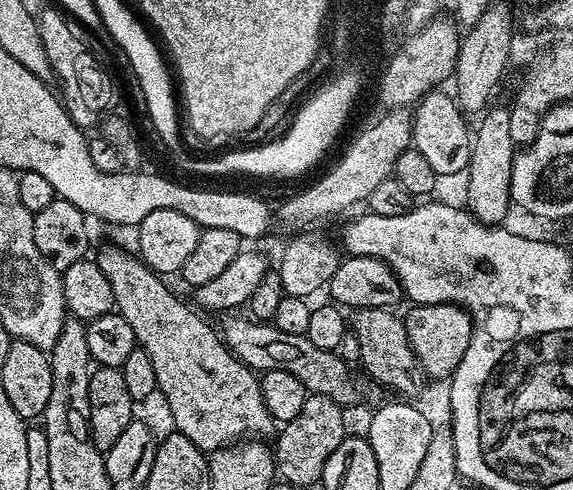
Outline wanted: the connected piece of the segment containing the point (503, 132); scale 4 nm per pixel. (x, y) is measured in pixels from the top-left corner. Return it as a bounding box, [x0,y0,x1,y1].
[464,107,516,226]

